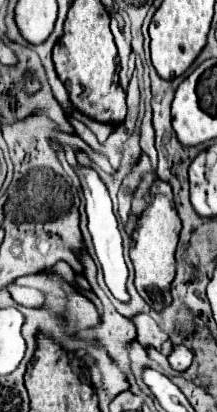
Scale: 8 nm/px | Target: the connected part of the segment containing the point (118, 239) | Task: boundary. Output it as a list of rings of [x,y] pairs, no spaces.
[[[78,166],[78,176],[84,188],[84,196],[86,196],[86,214],[88,214],[88,230],[92,234],[92,242],[94,242],[94,250],[96,256],[100,260],[100,266],[104,270],[104,278],[106,278],[106,286],[112,292],[112,296],[120,302],[130,302],[130,294],[126,290],[126,282],[128,282],[128,266],[124,262],[124,254],[122,254],[122,236],[118,230],[118,222],[116,216],[112,212],[112,200],[108,196],[106,186],[102,184],[102,180],[98,178],[98,174],[92,168],[84,168]]]

